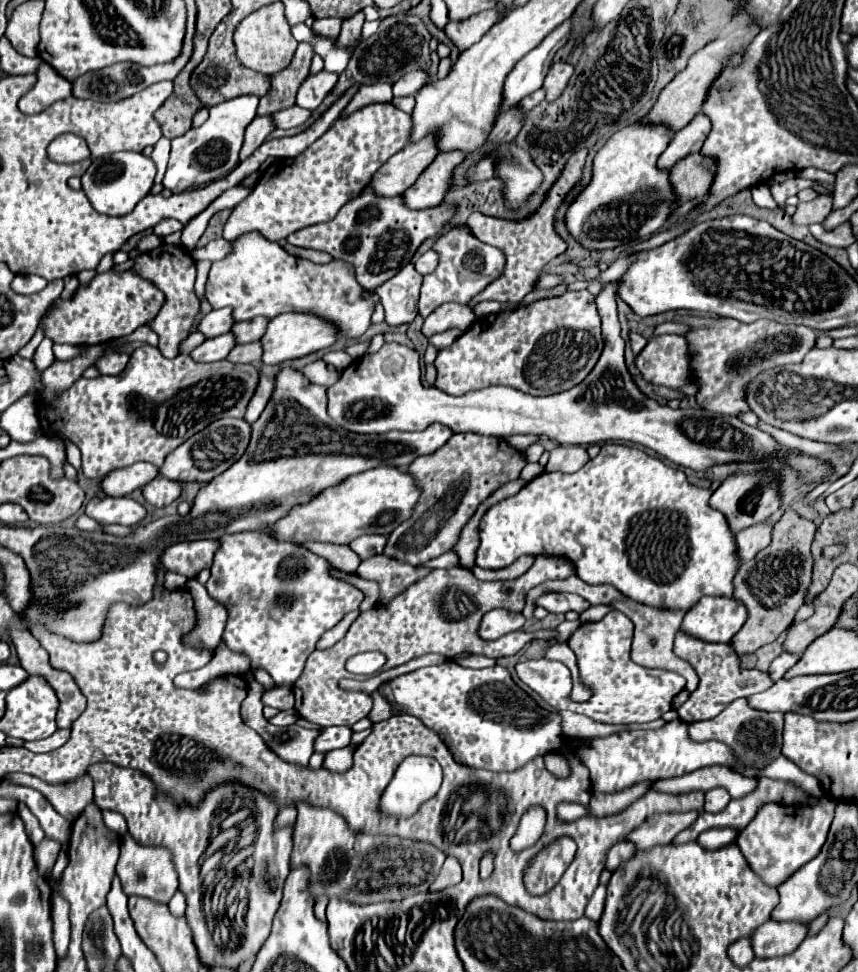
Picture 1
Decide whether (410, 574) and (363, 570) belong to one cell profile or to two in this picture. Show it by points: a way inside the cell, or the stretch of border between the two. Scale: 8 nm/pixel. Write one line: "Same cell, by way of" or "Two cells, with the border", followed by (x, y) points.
Same cell, by way of (388, 570)

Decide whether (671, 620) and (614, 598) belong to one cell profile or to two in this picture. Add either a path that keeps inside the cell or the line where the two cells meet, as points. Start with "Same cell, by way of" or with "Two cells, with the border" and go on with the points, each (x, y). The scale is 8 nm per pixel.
Same cell, by way of (643, 609)

